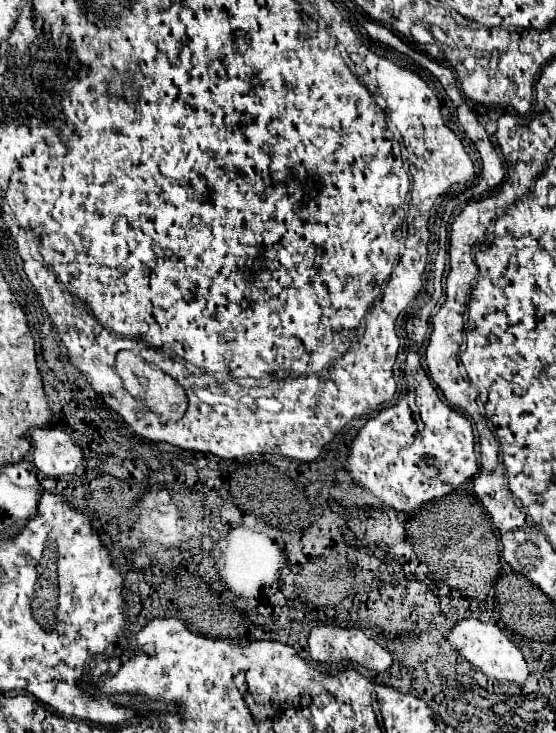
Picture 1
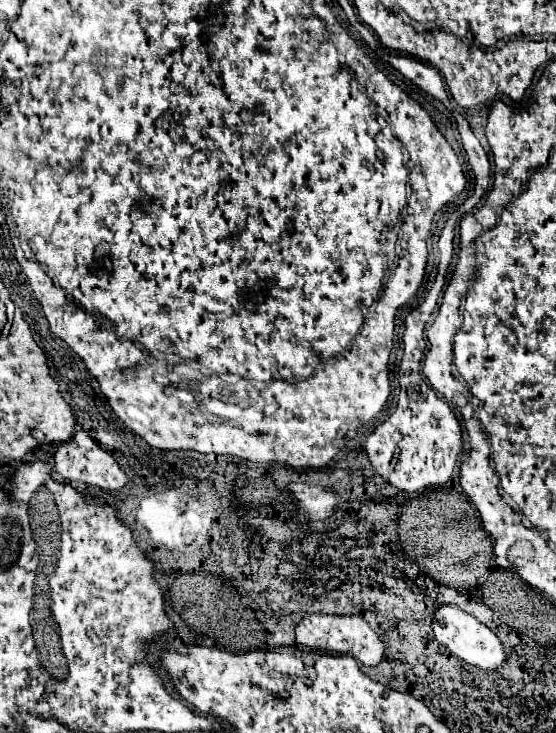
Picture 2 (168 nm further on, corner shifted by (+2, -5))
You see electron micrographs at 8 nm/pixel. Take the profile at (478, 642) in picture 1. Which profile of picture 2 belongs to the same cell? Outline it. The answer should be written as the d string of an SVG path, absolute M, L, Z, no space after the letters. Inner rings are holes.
M444 604L444 606L436 608L434 620L432 620L432 630L440 644L448 646L454 656L458 656L460 660L464 660L472 666L478 666L482 670L496 670L506 660L506 654L504 654L504 648L502 648L502 642L498 640L498 636L488 626L484 626L480 620L476 620L472 614L460 610L458 606Z

